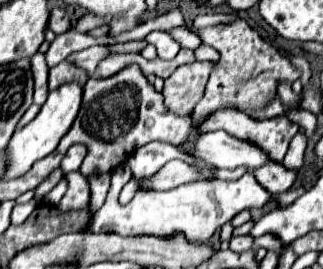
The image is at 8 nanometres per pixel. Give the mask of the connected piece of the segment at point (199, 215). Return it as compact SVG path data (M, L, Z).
M127 162L115 168L111 172L111 188L107 194L107 200L103 208L93 216L91 232L117 232L119 236L159 236L159 238L171 238L175 234L183 234L187 242L207 242L217 228L221 228L225 222L231 222L235 214L241 210L261 208L269 194L267 190L255 182L251 172L241 176L235 182L223 182L223 180L211 180L211 182L193 182L177 186L175 190L165 192L137 192L133 200L127 206L121 206L117 202L121 186L129 182L129 166Z

